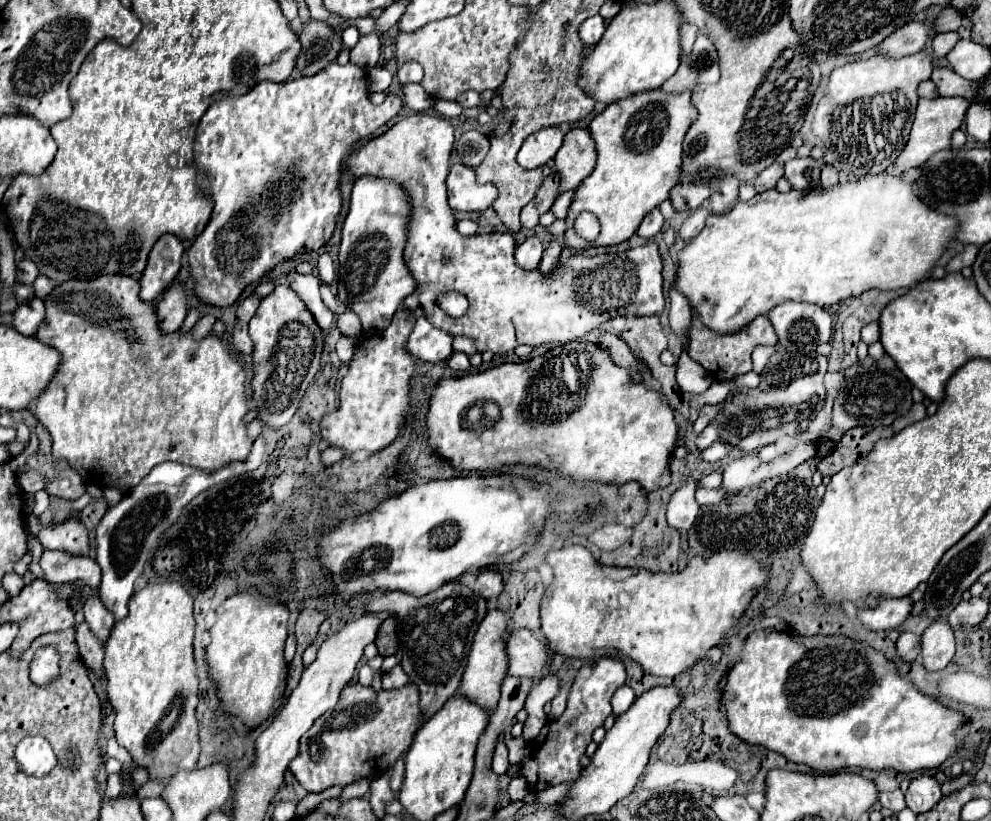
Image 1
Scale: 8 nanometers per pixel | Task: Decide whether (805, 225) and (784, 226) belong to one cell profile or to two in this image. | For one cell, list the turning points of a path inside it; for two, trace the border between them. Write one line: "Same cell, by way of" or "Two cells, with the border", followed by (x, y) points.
Same cell, by way of (794, 223)

